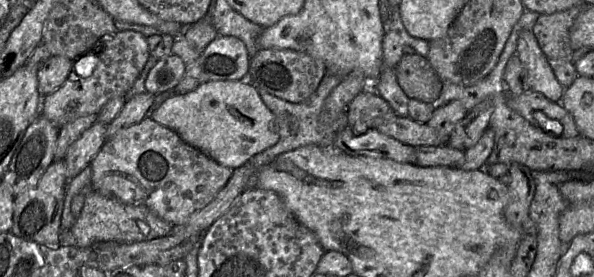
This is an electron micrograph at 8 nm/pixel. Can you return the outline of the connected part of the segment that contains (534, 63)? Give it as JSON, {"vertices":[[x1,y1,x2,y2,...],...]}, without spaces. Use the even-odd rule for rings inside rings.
{"vertices":[[532,30,520,33,516,54,524,67,526,90,540,92,548,99,560,102,565,87,557,80]]}

